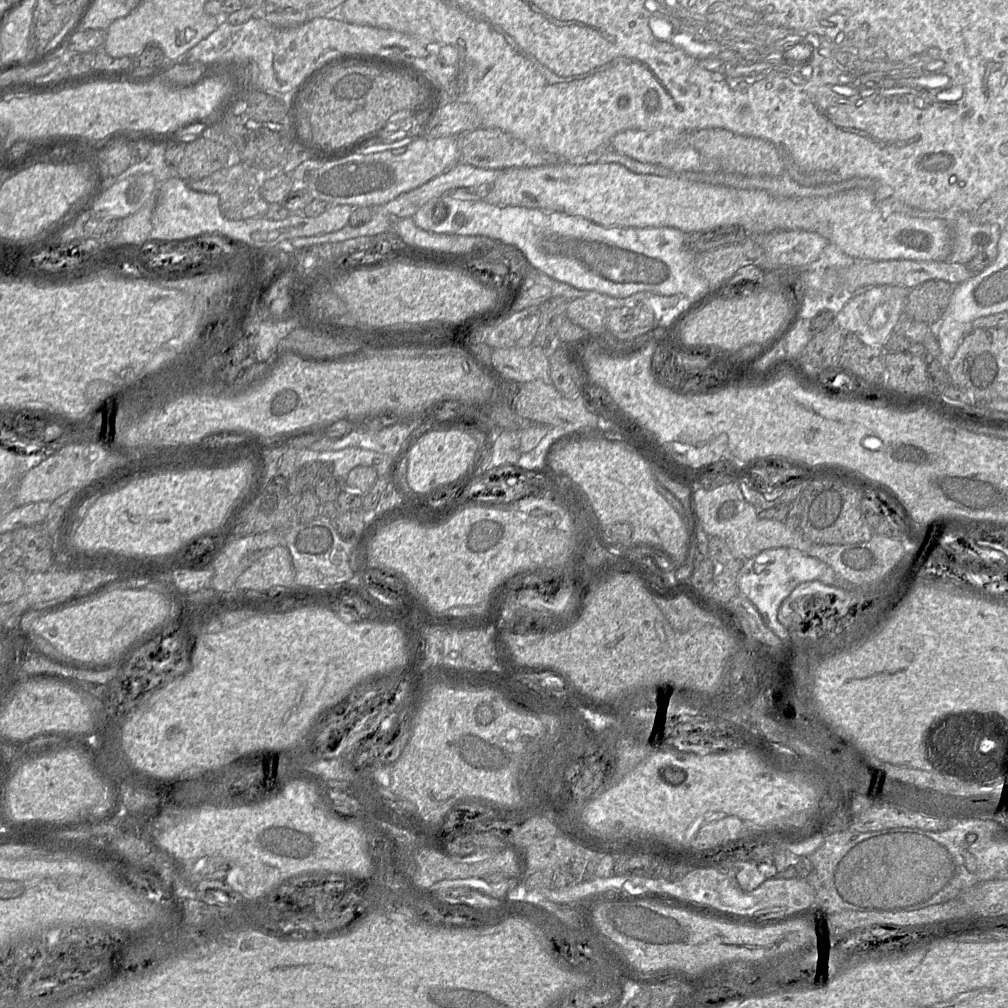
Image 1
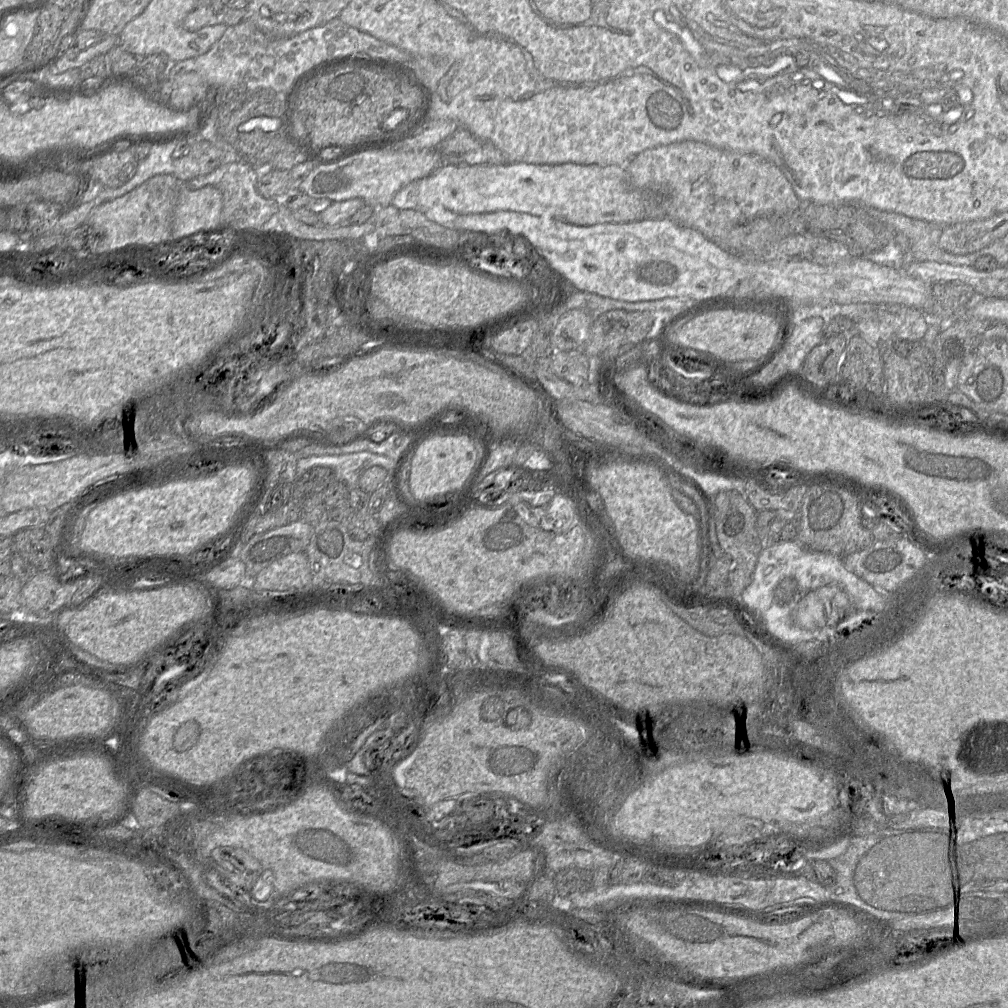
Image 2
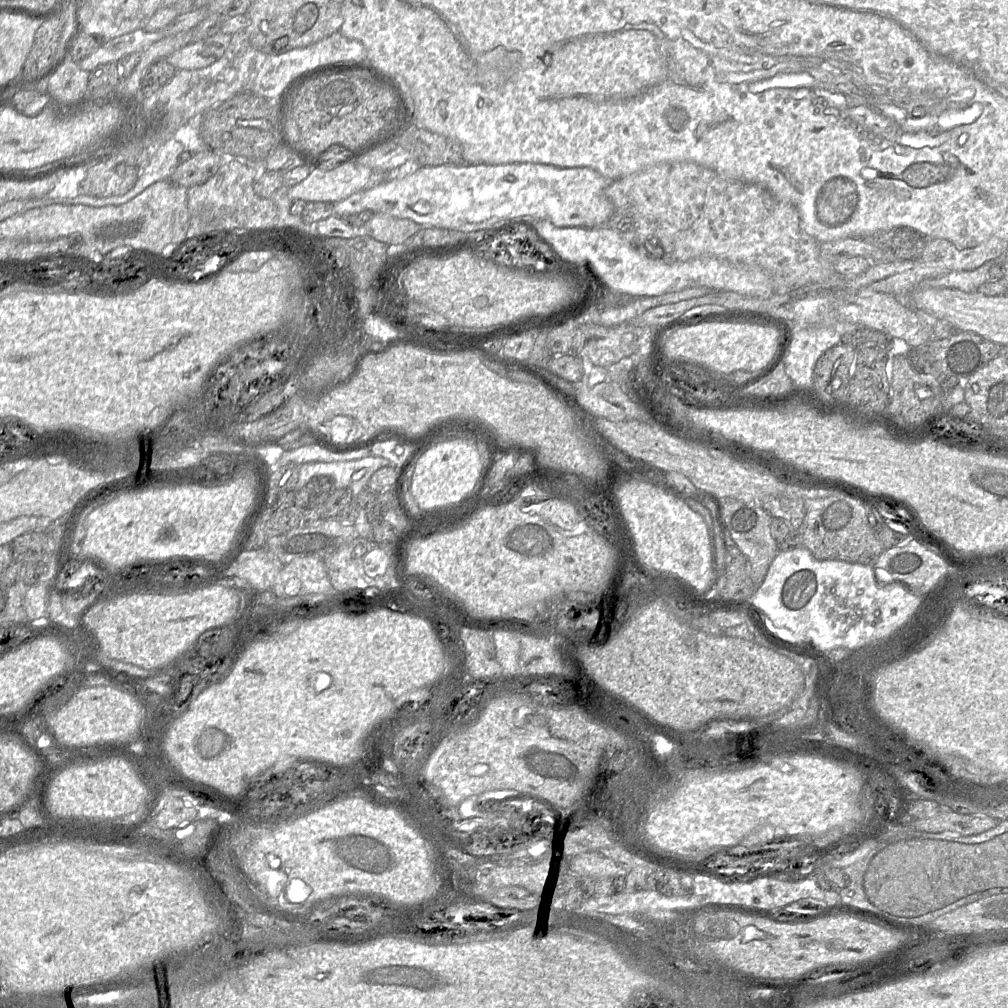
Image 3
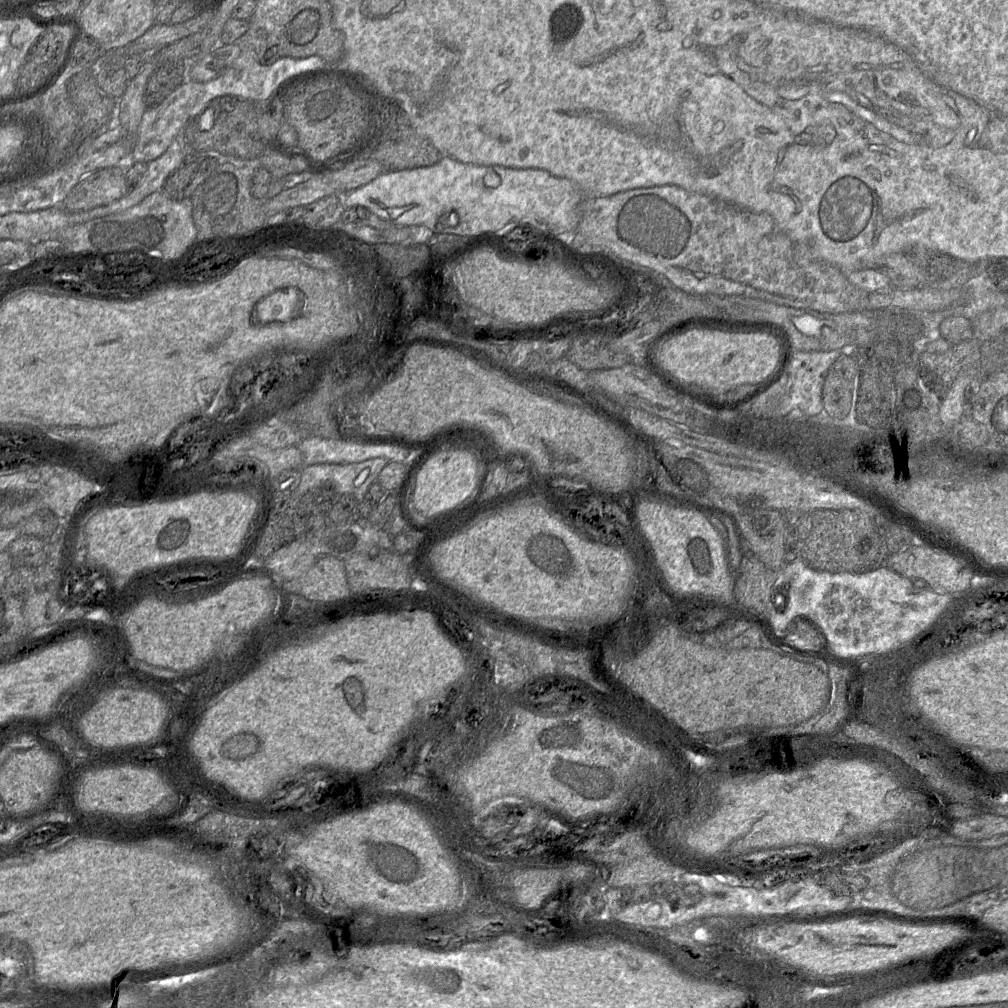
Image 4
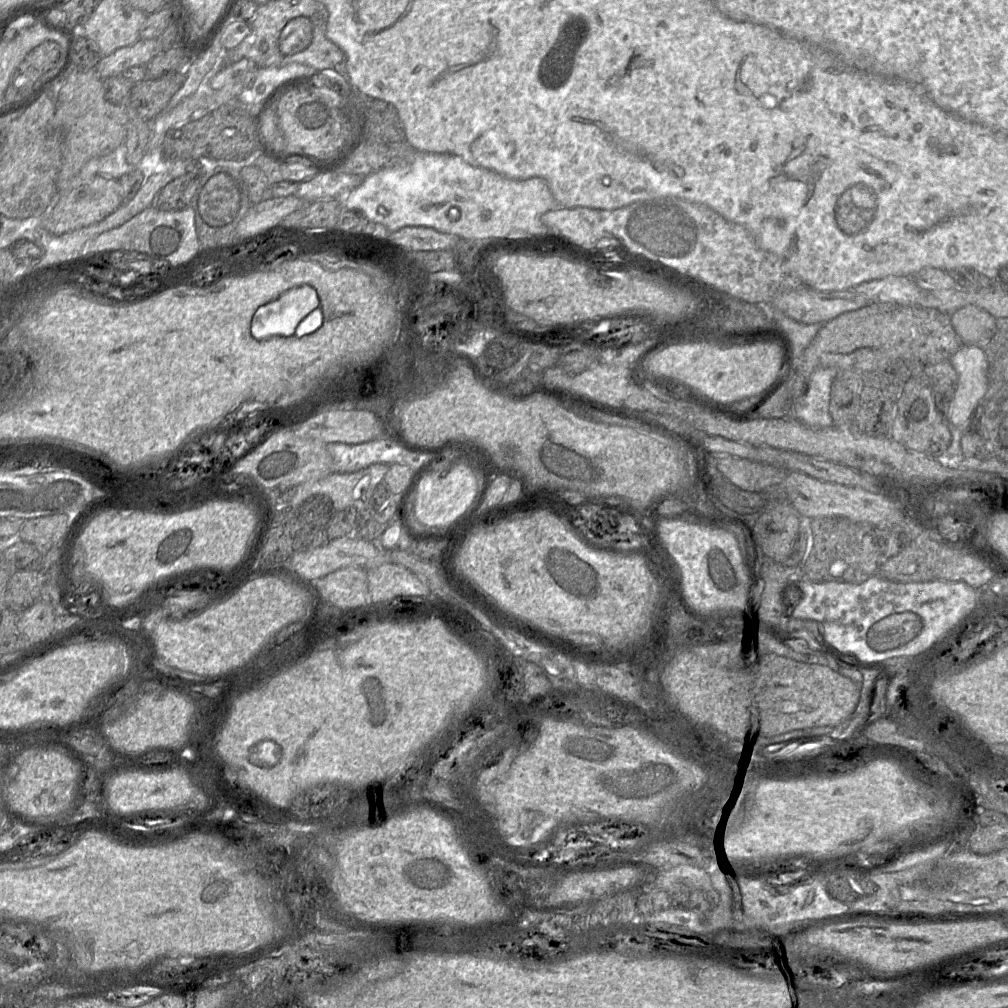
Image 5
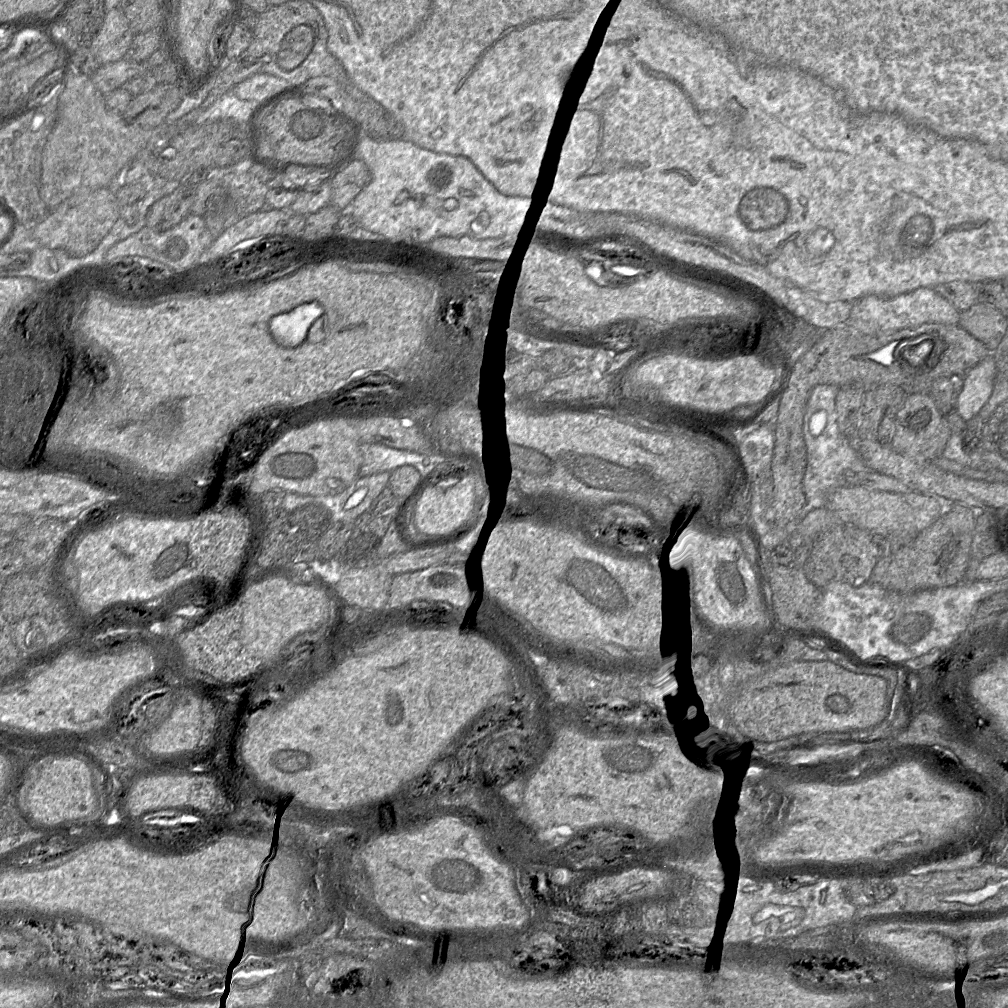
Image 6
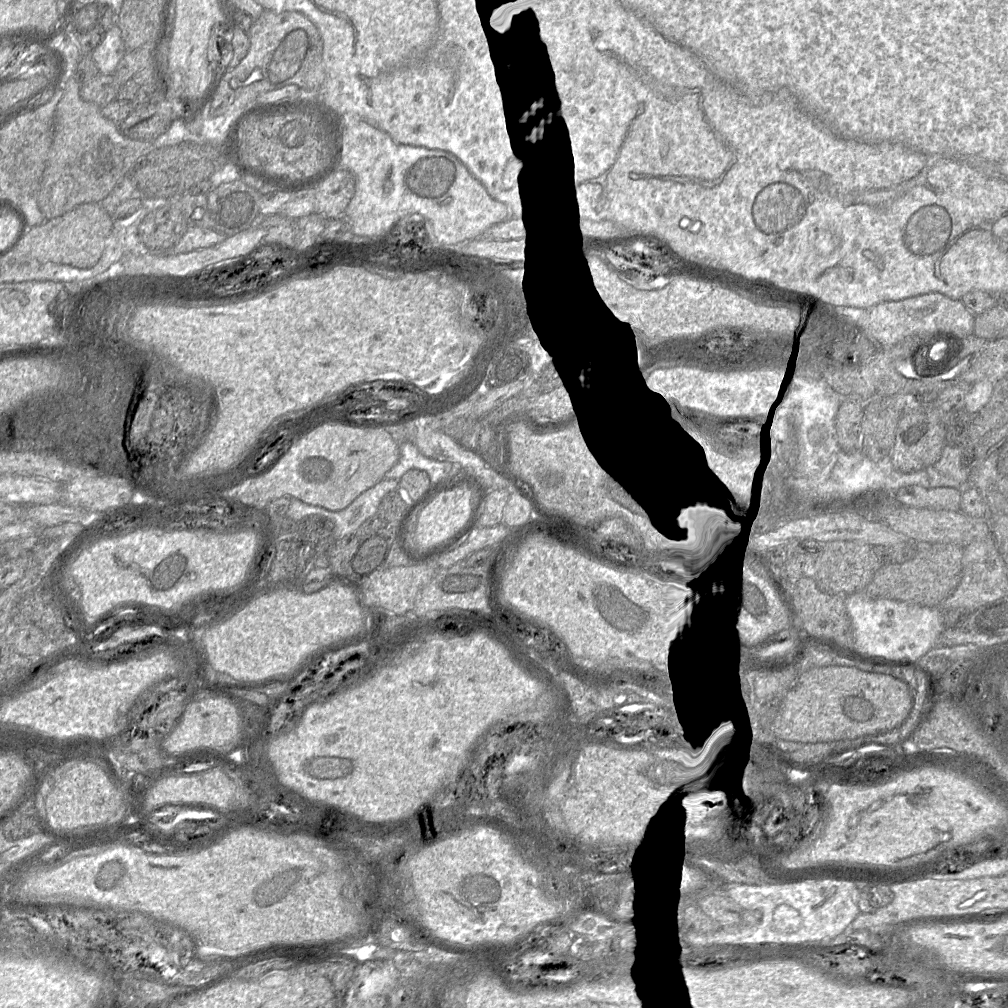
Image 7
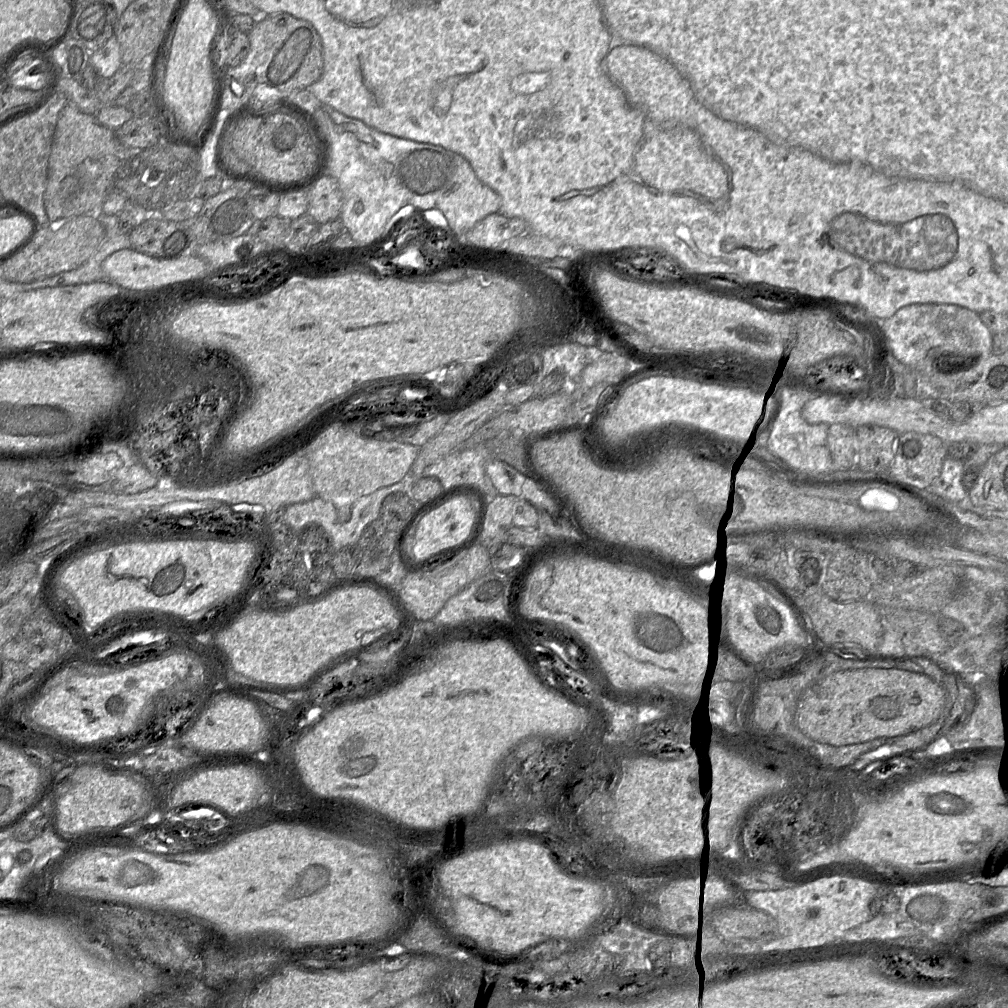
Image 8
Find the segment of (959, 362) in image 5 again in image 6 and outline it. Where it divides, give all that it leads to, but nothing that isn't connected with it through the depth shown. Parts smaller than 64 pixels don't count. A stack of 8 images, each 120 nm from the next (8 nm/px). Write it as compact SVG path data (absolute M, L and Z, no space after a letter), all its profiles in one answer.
M990 355L963 376L963 388L956 402L956 410L966 422L977 416L988 402L993 392L996 374L997 367L993 355Z

